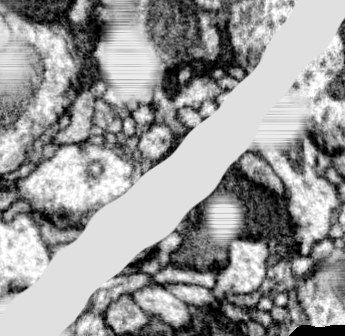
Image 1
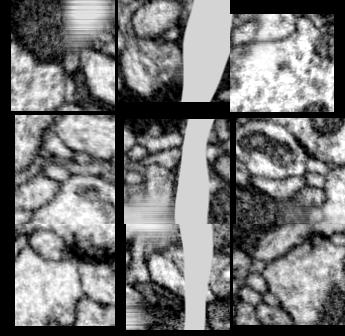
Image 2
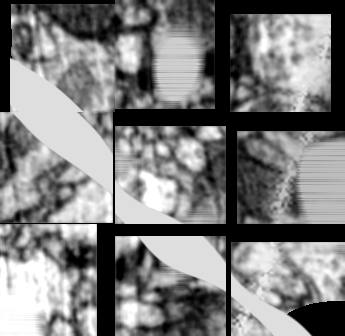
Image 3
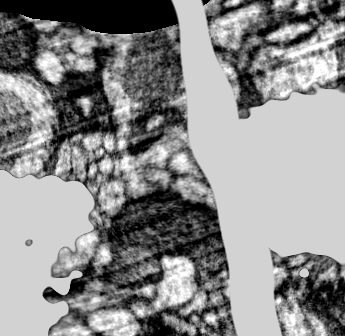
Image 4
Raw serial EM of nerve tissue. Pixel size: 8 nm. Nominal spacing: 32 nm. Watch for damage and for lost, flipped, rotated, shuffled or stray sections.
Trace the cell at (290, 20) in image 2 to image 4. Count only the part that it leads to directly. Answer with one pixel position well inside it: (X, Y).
(290, 31)

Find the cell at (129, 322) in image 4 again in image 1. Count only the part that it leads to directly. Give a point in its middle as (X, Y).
(159, 303)

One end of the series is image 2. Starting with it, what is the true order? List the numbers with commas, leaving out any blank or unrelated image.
2, 3, 1, 4

